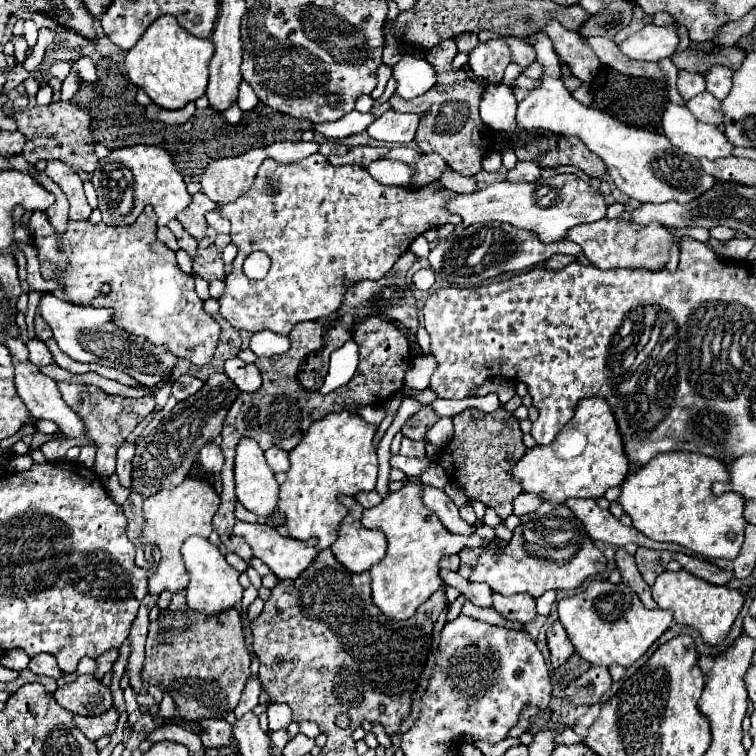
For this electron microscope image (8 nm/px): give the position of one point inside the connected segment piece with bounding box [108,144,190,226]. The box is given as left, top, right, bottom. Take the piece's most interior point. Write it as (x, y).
(156, 182)

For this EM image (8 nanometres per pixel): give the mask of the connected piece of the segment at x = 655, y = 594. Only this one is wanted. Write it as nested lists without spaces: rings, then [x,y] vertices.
[[[680,570],[676,574],[662,572],[652,586],[652,598],[656,600],[656,604],[660,608],[670,610],[678,624],[694,628],[708,646],[718,646],[726,640],[730,626],[734,624],[734,620],[740,614],[742,604],[744,604],[744,596],[738,590],[728,590],[726,586],[708,584],[708,582],[688,574],[686,570]]]

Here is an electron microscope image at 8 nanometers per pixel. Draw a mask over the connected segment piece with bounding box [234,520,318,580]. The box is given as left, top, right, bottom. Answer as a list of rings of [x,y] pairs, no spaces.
[[[236,520],[234,524],[234,534],[236,536],[242,536],[246,540],[246,544],[252,548],[254,556],[260,558],[280,580],[284,578],[290,578],[290,580],[296,580],[300,576],[302,570],[308,568],[308,564],[316,558],[316,548],[314,548],[314,542],[312,538],[302,542],[302,540],[294,540],[294,538],[286,538],[286,536],[280,536],[272,526],[268,524],[250,524],[250,522],[242,522],[242,520]]]

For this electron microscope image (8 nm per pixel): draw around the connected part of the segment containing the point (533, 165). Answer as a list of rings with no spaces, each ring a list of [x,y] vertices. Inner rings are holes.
[[[518,162],[512,170],[508,170],[506,180],[512,182],[536,182],[540,178],[540,164],[538,162]]]

